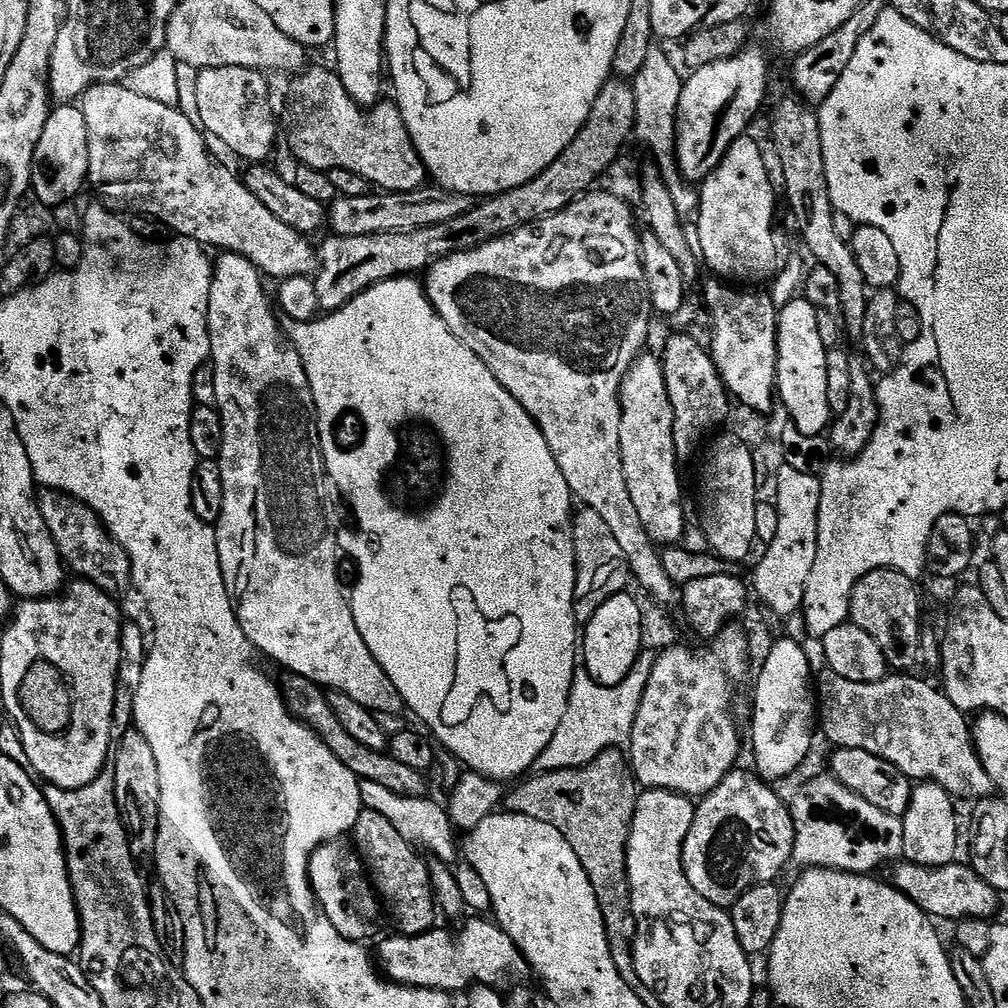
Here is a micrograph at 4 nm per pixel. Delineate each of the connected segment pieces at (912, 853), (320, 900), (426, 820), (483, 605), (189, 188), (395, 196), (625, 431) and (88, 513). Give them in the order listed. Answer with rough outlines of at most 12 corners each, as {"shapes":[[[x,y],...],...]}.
{"shapes":[[[920,782],[903,814],[903,859],[957,859],[954,797]],[[320,845],[308,878],[338,934],[375,934],[382,904],[355,847]],[[360,783],[365,809],[388,818],[406,841],[441,863],[459,858],[447,807]],[[411,275],[282,325],[354,622],[473,772],[578,671],[574,497]],[[82,97],[88,184],[121,213],[312,276],[318,252],[179,107]],[[435,190],[341,196],[338,236],[411,232],[450,222],[473,197]],[[661,357],[620,387],[626,490],[657,545],[684,538]],[[64,492],[40,513],[77,577],[109,594],[133,587],[132,563],[100,515]]]}

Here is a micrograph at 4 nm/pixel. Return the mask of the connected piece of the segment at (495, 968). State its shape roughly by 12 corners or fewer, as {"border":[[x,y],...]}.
{"border":[[491,919],[390,935],[391,983],[464,994],[503,989],[524,955]]}

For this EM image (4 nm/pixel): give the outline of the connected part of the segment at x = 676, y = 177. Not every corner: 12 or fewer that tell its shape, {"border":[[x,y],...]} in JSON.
{"border":[[654,46],[632,80],[635,137],[656,155],[676,209],[700,193],[678,171],[685,77]]}

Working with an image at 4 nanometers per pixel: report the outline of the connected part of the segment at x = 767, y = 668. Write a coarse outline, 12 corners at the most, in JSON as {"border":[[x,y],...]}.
{"border":[[777,639],[758,668],[755,771],[794,775],[818,724],[812,664]]}

